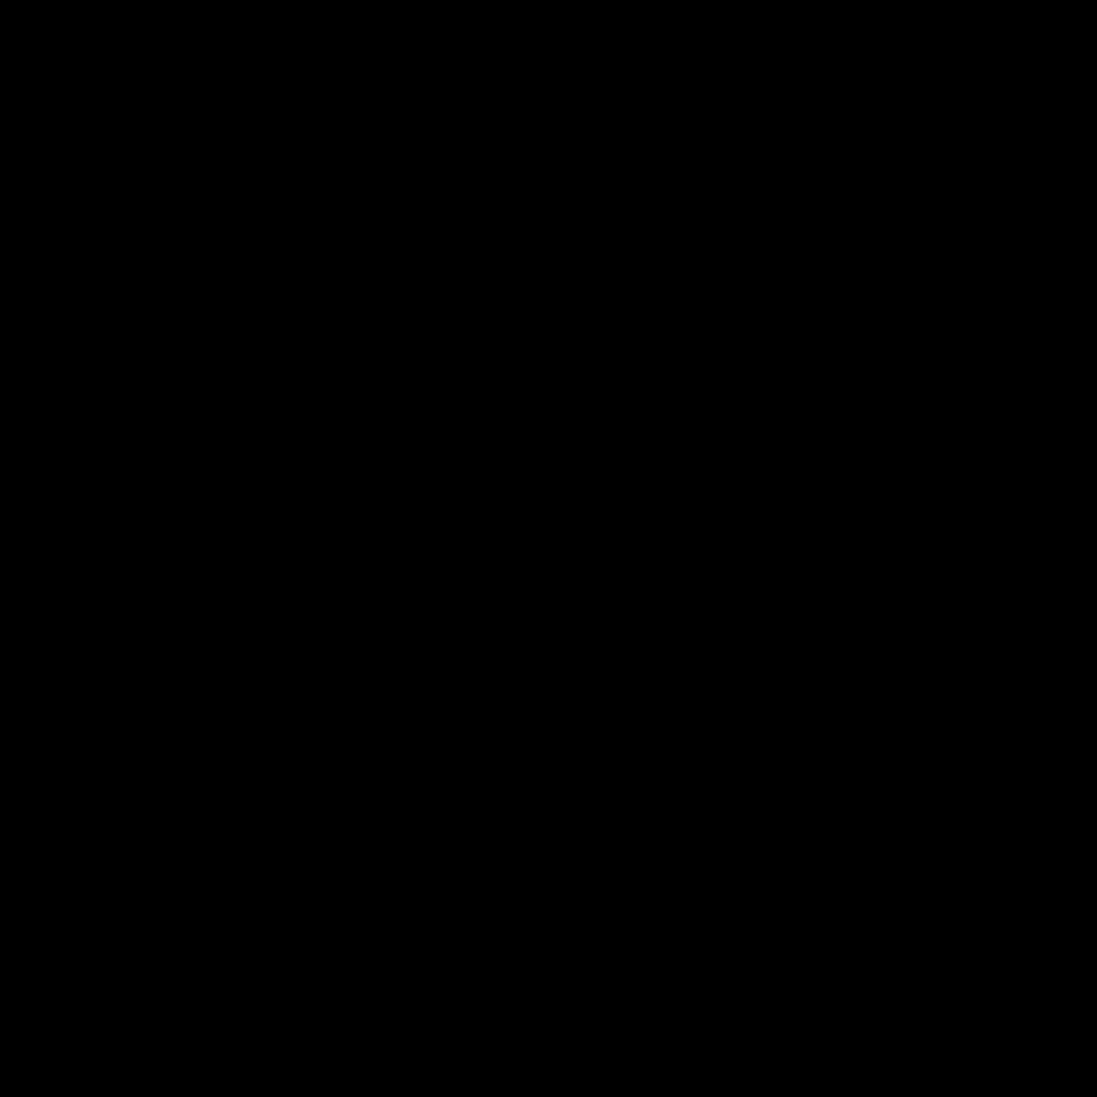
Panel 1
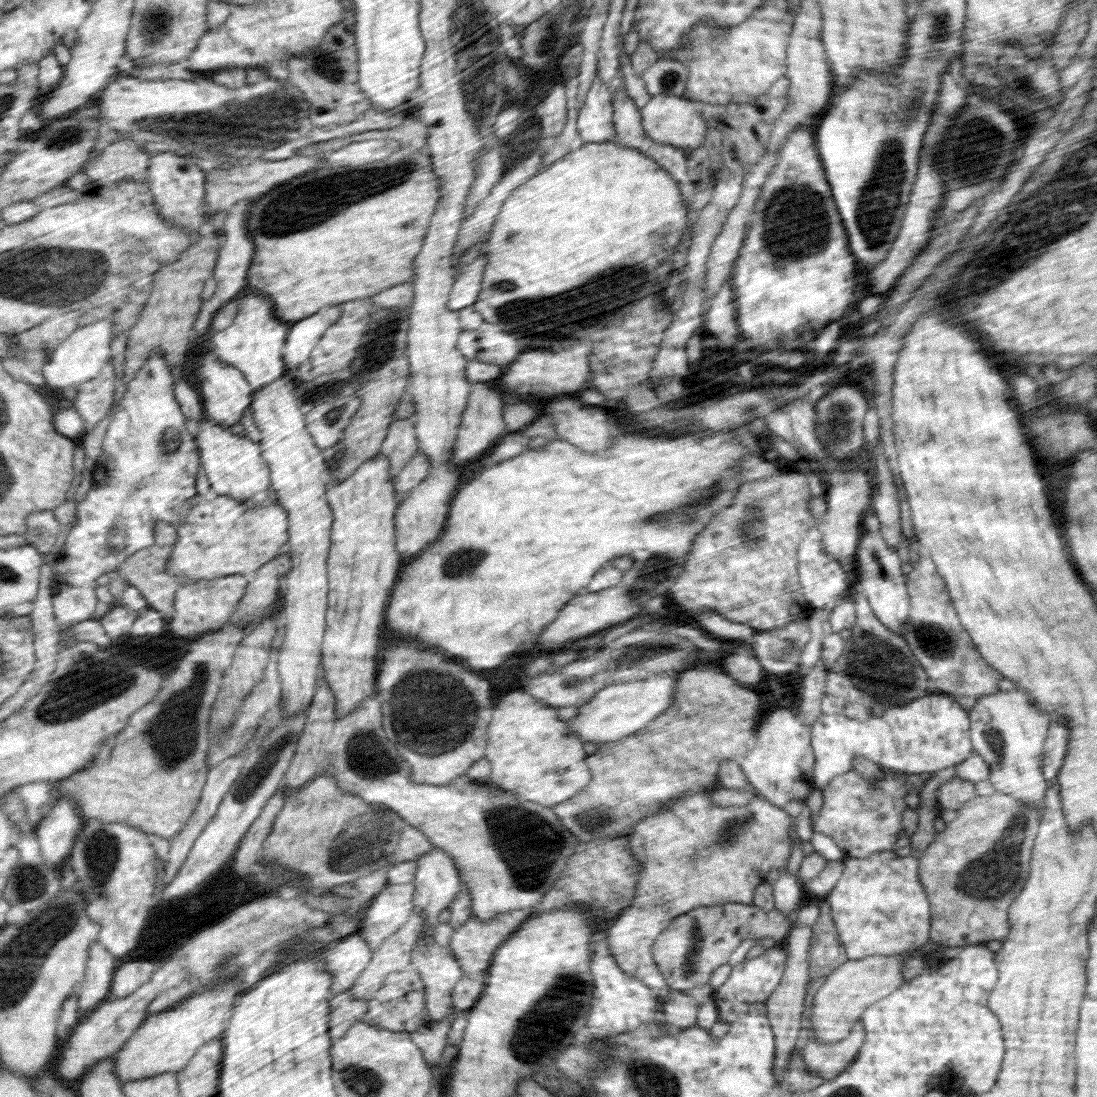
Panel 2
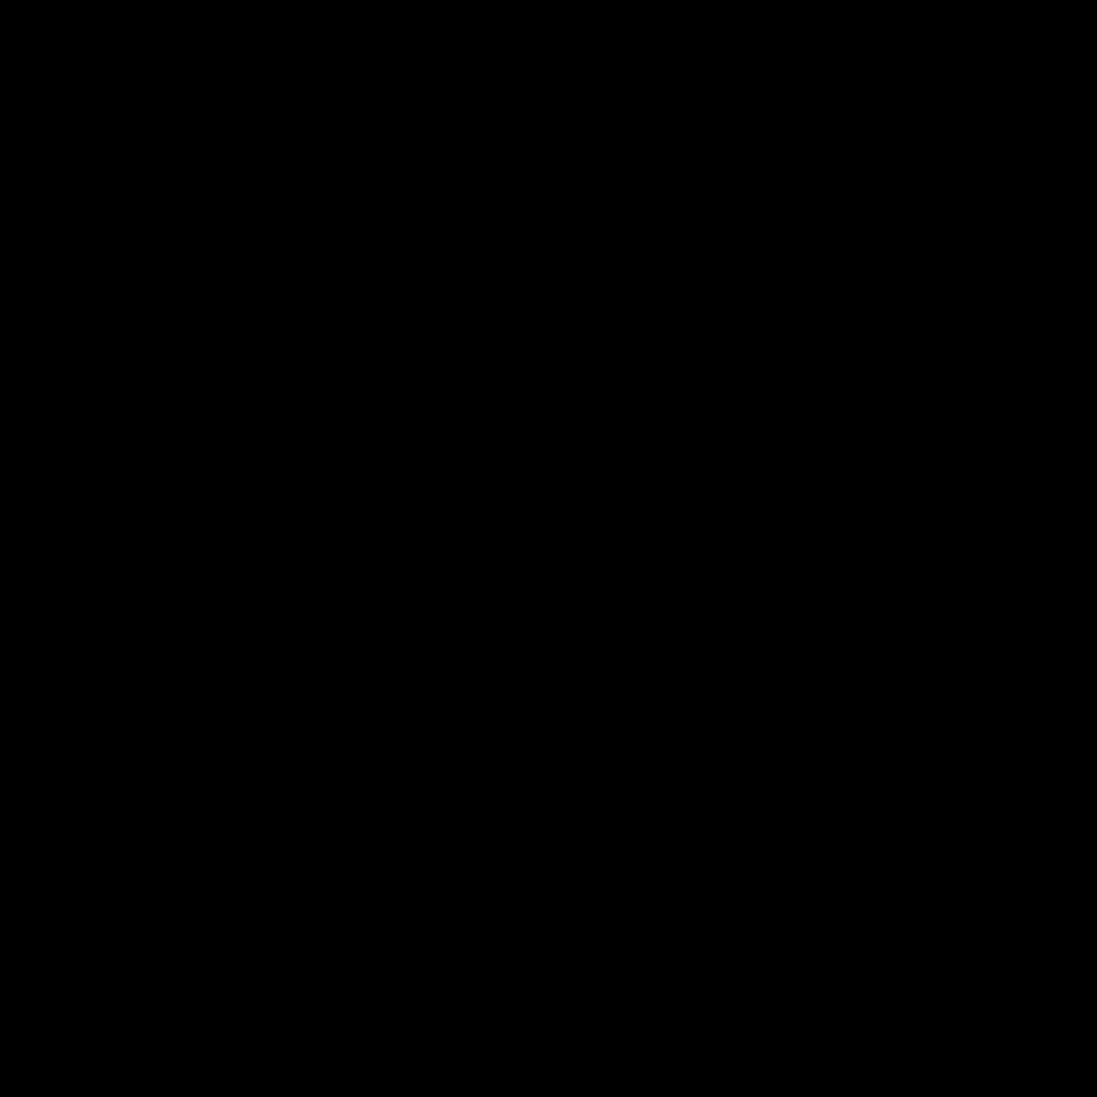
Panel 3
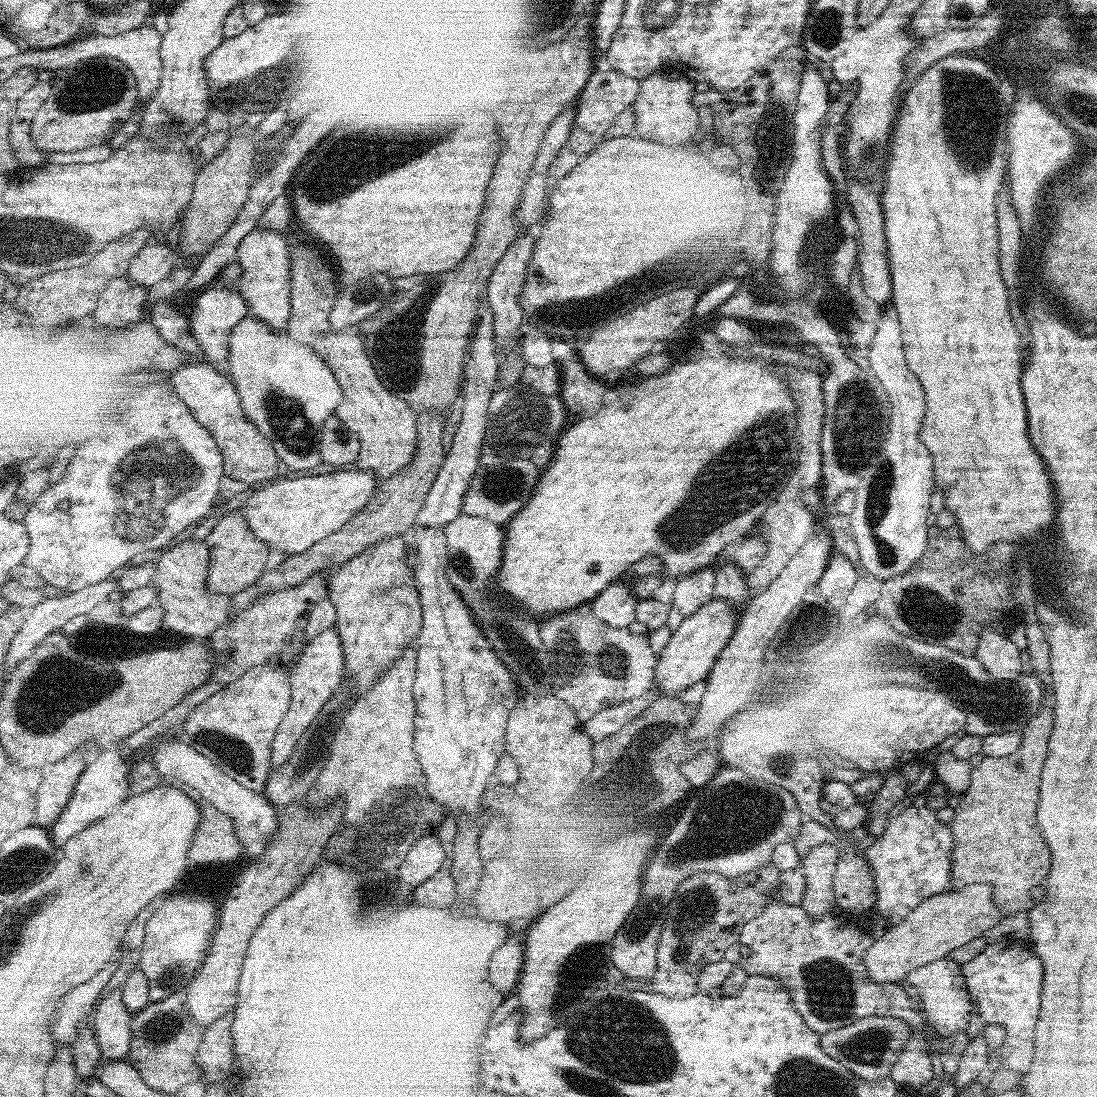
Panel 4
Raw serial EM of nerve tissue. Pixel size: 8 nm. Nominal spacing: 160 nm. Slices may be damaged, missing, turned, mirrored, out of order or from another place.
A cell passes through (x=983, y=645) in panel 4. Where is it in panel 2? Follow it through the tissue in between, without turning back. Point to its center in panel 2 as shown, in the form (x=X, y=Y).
(x=1005, y=730)

